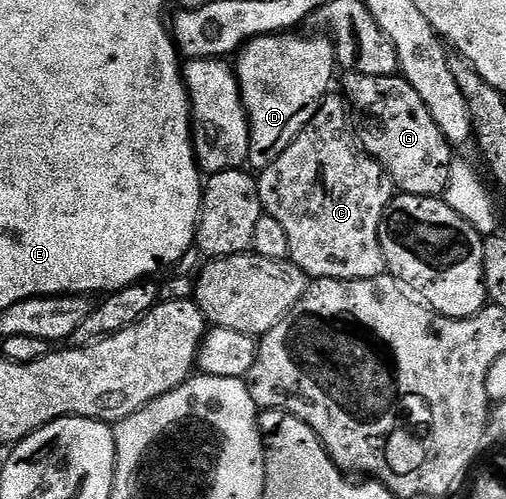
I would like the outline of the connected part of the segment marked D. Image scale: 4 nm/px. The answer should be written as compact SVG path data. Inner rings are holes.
M278 34L272 36L259 36L248 40L237 53L233 67L235 76L239 79L239 89L243 95L243 105L247 111L249 122L249 154L247 155L250 167L262 170L277 162L281 154L301 134L301 130L317 114L321 102L332 91L331 79L337 73L335 59L335 46L323 34L307 34L311 36L293 36L297 34Z

